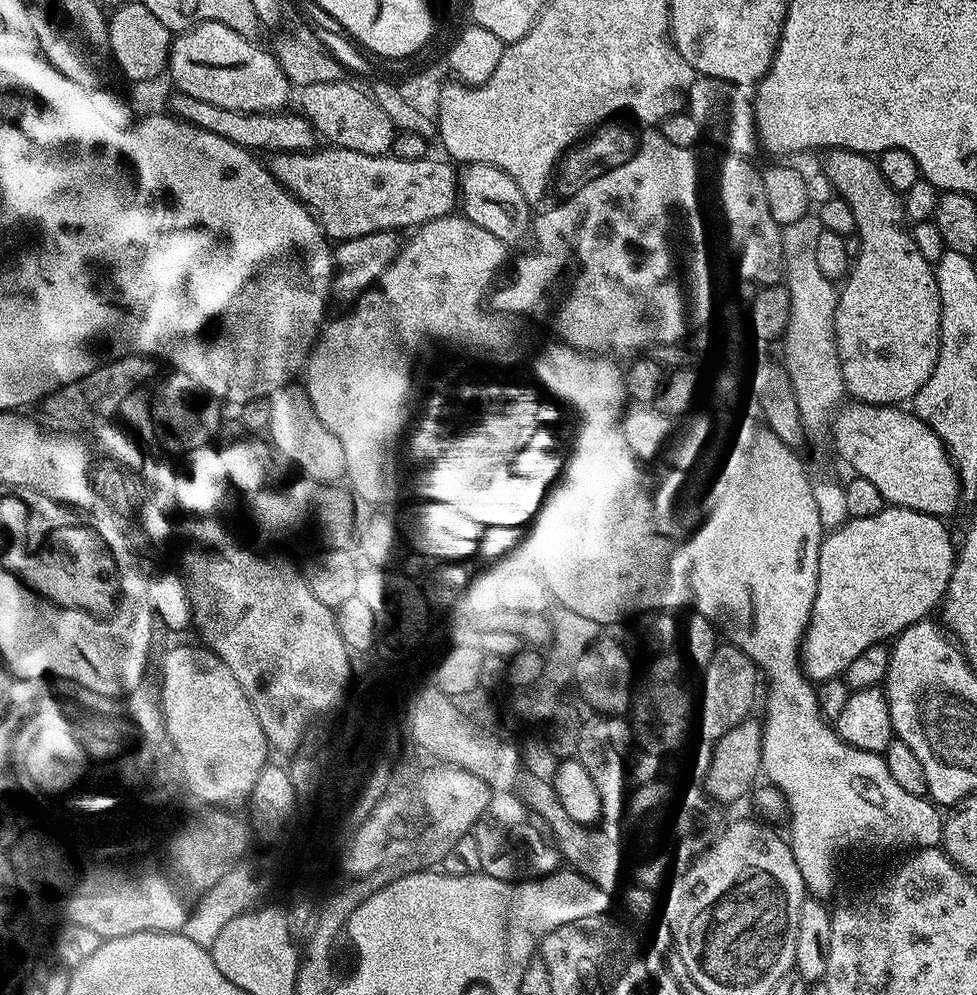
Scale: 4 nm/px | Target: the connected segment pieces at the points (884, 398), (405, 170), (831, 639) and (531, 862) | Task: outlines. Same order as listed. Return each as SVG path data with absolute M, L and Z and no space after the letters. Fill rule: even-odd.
M833 148L825 156L828 157L824 160L824 172L828 175L829 182L836 187L835 195L839 199L845 200L850 206L850 210L854 210L855 235L861 238L860 255L855 258L850 268L850 275L843 281L842 287L839 289L837 313L834 314L834 334L837 338L837 350L840 355L847 395L853 401L861 404L904 406L913 397L917 396L919 391L922 390L922 386L926 385L927 380L934 374L935 366L938 362L940 348L940 295L938 294L936 274L933 265L928 264L926 258L922 258L921 252L918 251L918 246L914 246L914 238L904 215L904 201L901 193L892 189L890 182L886 182L886 178L882 178L882 170L879 163L871 155L863 152L851 152L848 148Z
M317 146L306 152L277 152L267 161L268 169L271 170L274 179L279 184L288 189L297 200L312 211L316 221L322 226L322 230L327 234L329 241L339 242L341 240L353 240L354 238L362 238L366 234L374 234L375 232L396 232L400 228L408 228L407 230L415 230L420 225L437 220L443 216L453 215L457 211L458 201L460 198L460 182L458 179L457 169L452 169L453 165L447 159L432 160L433 158L425 158L422 160L403 160L391 154L382 156L371 156L370 154L358 154L358 150L346 150L345 148L337 148L335 146Z
M886 506L870 518L849 519L847 524L825 535L820 544L820 581L812 623L802 645L804 675L809 680L825 682L843 677L850 664L870 646L891 641L919 620L929 619L932 611L941 607L958 555L957 545L952 545L952 536L944 524L947 523L939 516Z
M510 794L493 795L490 806L486 806L475 826L474 835L482 857L483 875L499 880L516 880L525 873L551 874L557 871L558 853L550 843L548 827L538 814L518 802L518 798L510 798Z

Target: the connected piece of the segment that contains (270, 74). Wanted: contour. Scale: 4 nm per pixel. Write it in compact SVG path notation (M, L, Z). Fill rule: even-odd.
M206 22L195 24L172 41L168 55L167 75L172 75L175 91L226 106L239 112L278 112L285 107L290 85L275 55L256 45L255 39L230 30L228 24Z

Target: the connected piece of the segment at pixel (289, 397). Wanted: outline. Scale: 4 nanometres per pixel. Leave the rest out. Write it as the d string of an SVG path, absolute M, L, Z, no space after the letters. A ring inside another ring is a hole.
M299 383L287 384L279 388L270 398L270 422L267 439L274 449L275 455L289 460L297 468L301 477L317 480L319 484L336 484L346 477L346 453L338 443L338 438L322 426L322 418L314 414L314 406L310 406L308 392Z

